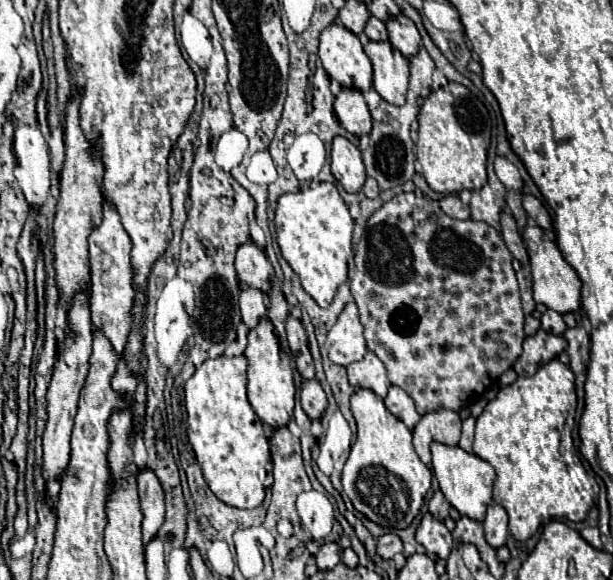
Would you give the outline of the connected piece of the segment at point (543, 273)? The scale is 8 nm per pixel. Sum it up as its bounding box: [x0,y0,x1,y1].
[523,225,581,313]

